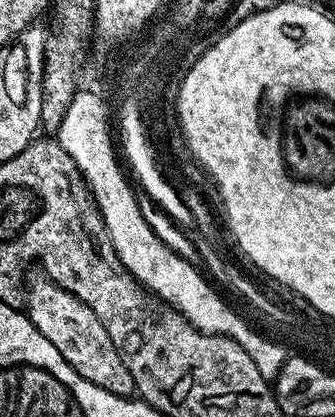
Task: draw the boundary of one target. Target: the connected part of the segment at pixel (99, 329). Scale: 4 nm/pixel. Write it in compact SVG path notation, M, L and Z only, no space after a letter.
M38 274L34 281L29 281L24 292L24 311L30 320L60 350L60 354L80 374L80 378L88 378L96 386L108 390L117 396L133 397L136 389L132 374L128 374L128 366L124 366L124 358L116 350L112 338L108 338L108 330L104 330L104 322L96 318L96 314L80 298L76 298L68 290L64 290L55 280L45 274Z

